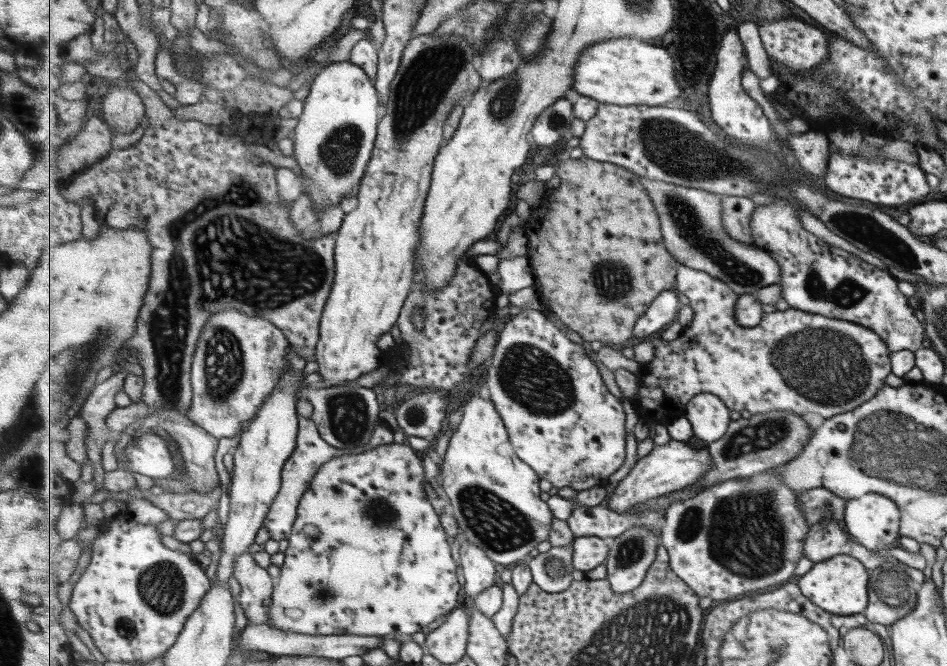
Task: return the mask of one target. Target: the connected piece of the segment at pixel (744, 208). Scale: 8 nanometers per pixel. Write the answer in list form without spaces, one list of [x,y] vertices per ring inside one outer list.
[[[721,195],[721,201],[723,201],[723,226],[729,231],[729,235],[747,245],[757,247],[751,219],[754,218],[754,211],[757,211],[758,207],[753,200],[744,196]]]

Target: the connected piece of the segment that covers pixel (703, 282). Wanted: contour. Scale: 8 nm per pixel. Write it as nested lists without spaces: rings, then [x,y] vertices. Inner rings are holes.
[[[679,266],[675,288],[689,298],[695,309],[695,319],[694,324],[684,328],[673,341],[666,342],[661,337],[652,340],[655,358],[643,364],[647,369],[639,376],[639,392],[633,400],[636,412],[649,424],[665,425],[671,418],[686,416],[687,404],[703,393],[720,396],[731,410],[747,410],[751,415],[784,410],[801,415],[815,412],[826,419],[866,403],[883,388],[885,376],[892,373],[887,345],[863,325],[789,308],[784,312],[771,312],[759,325],[749,328],[738,324],[736,313],[740,295],[709,272]]]

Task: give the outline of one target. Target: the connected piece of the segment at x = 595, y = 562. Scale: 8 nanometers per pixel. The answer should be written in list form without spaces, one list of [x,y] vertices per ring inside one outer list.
[[[597,536],[577,537],[574,539],[574,568],[584,574],[606,563],[610,547]]]

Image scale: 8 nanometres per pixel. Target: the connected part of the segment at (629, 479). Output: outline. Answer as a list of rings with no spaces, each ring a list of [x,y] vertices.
[[[670,439],[665,445],[654,445],[648,455],[636,461],[635,466],[621,480],[607,499],[607,508],[623,513],[631,507],[658,496],[674,493],[689,484],[695,484],[713,468],[713,455],[709,447],[697,447],[689,441]]]

